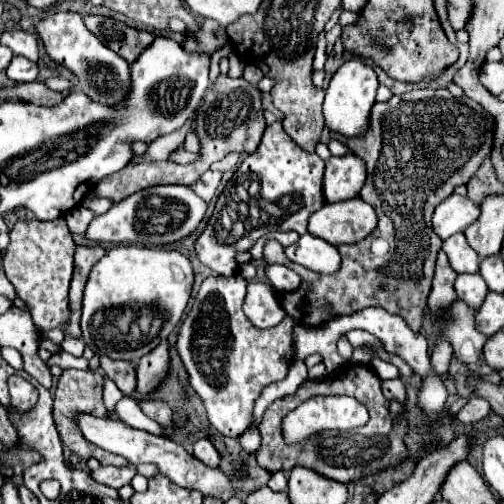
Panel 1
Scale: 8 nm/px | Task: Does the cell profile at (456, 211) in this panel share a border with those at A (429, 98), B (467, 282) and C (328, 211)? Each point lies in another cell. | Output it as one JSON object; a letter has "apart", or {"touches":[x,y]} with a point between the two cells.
{"A":{"touches":[432,215]},"B":"apart","C":"apart"}

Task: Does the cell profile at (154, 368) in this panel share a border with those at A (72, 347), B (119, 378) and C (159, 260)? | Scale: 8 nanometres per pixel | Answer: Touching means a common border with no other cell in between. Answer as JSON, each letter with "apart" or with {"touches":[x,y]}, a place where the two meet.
{"A":"apart","B":{"touches":[136,375]},"C":{"touches":[152,349]}}

